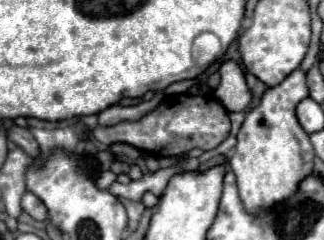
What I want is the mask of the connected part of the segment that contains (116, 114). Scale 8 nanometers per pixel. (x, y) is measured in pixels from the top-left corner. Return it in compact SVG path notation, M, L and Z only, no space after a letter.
M156 93L150 101L142 101L138 105L132 107L124 107L124 105L112 105L104 111L100 111L98 115L98 123L100 125L114 125L120 121L138 121L142 117L146 117L150 111L154 111L154 107L158 107L158 103L164 99L164 93Z

